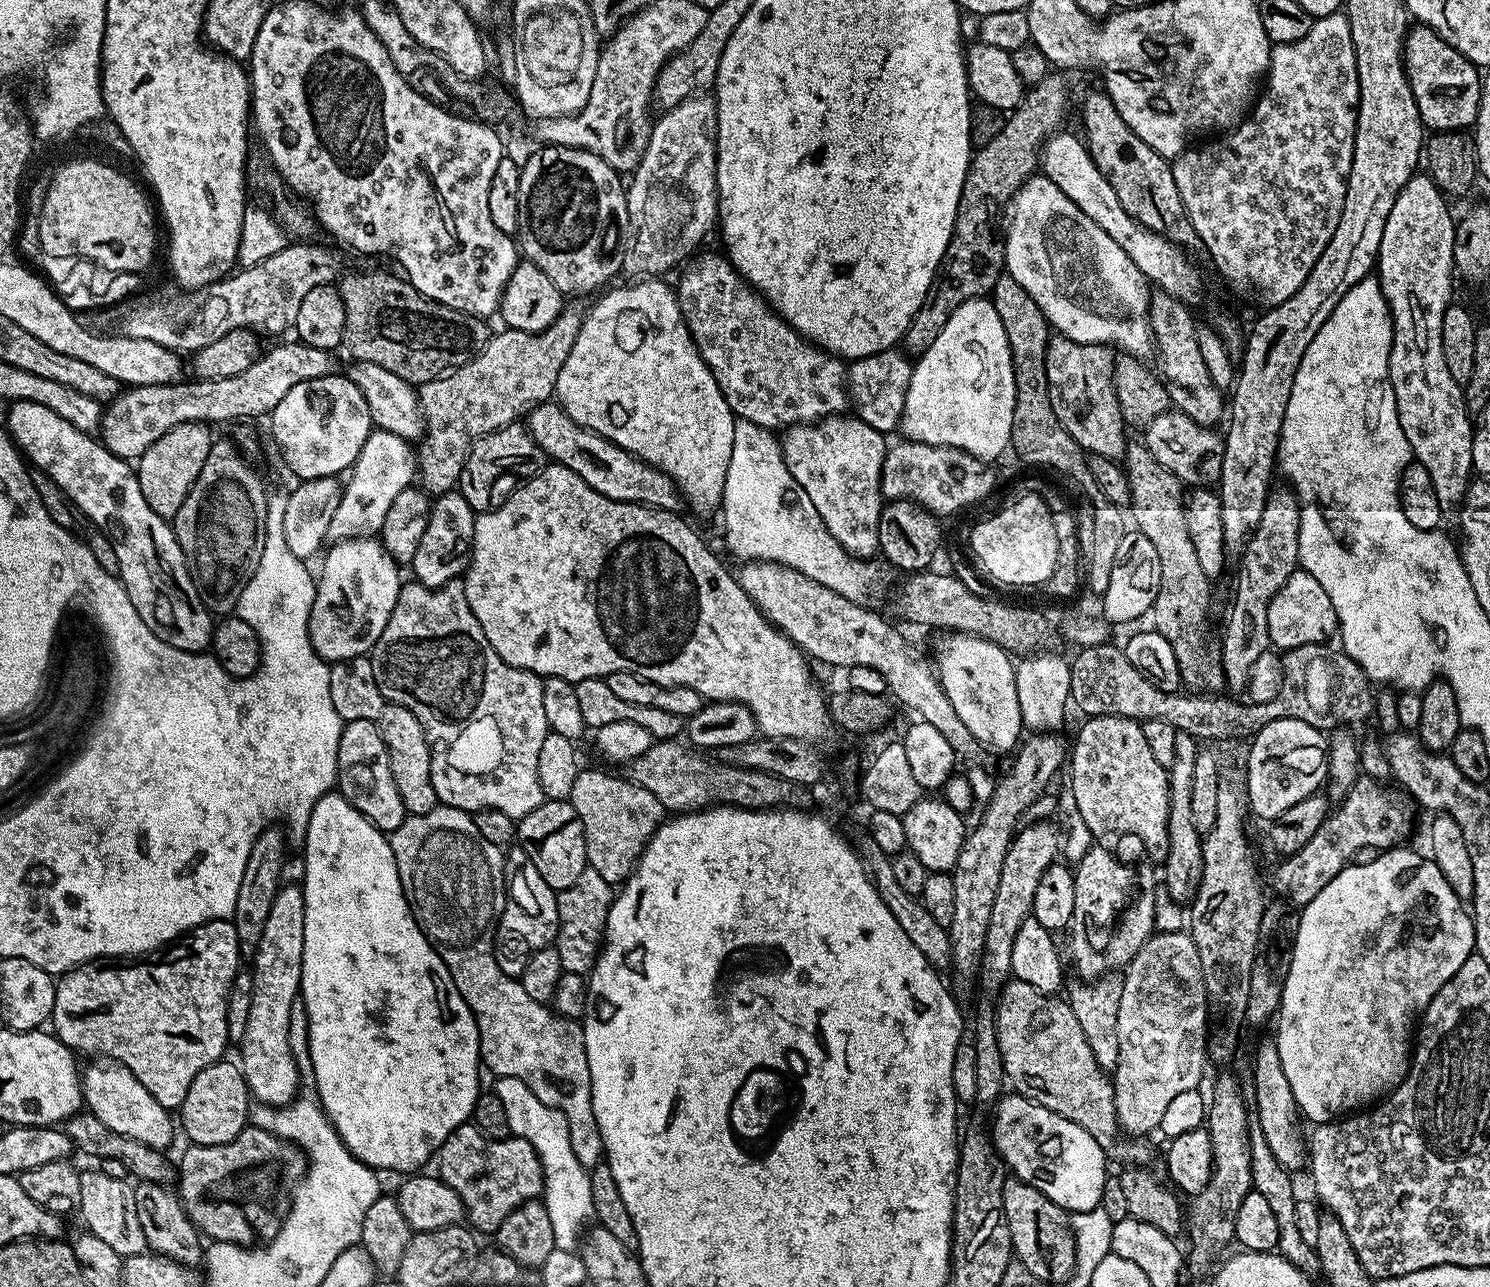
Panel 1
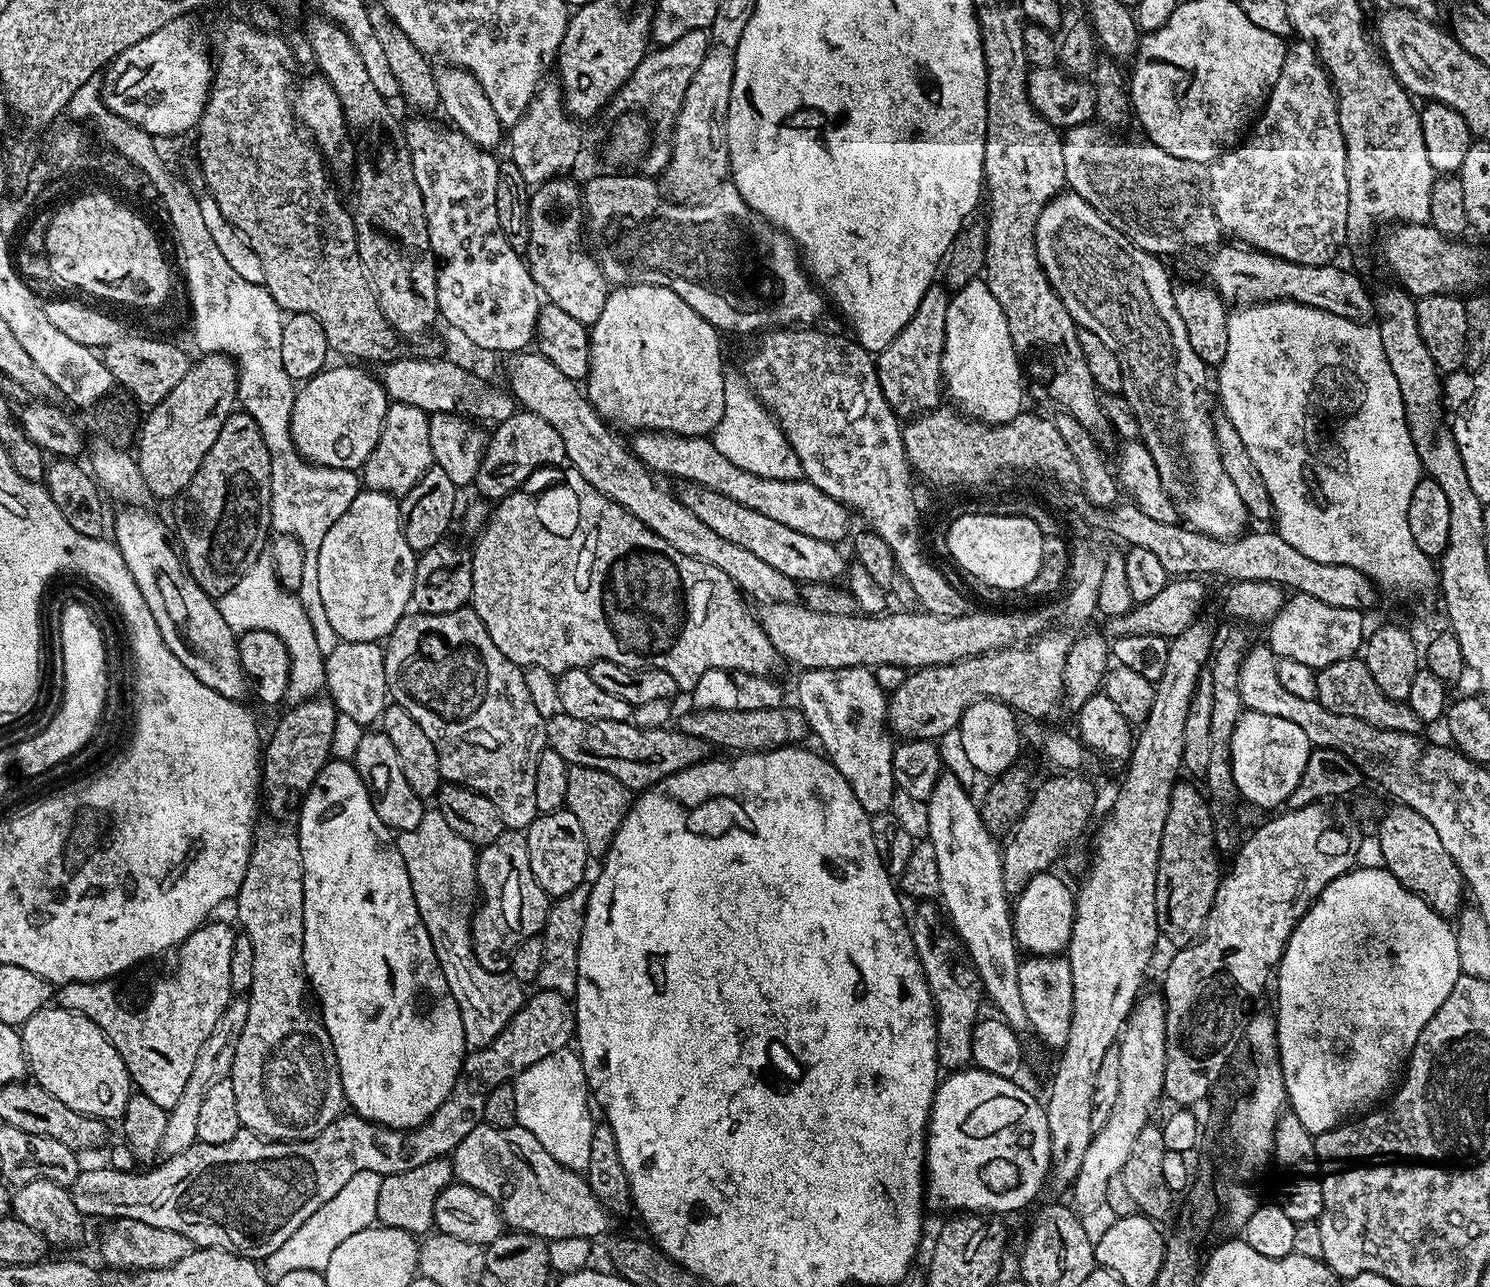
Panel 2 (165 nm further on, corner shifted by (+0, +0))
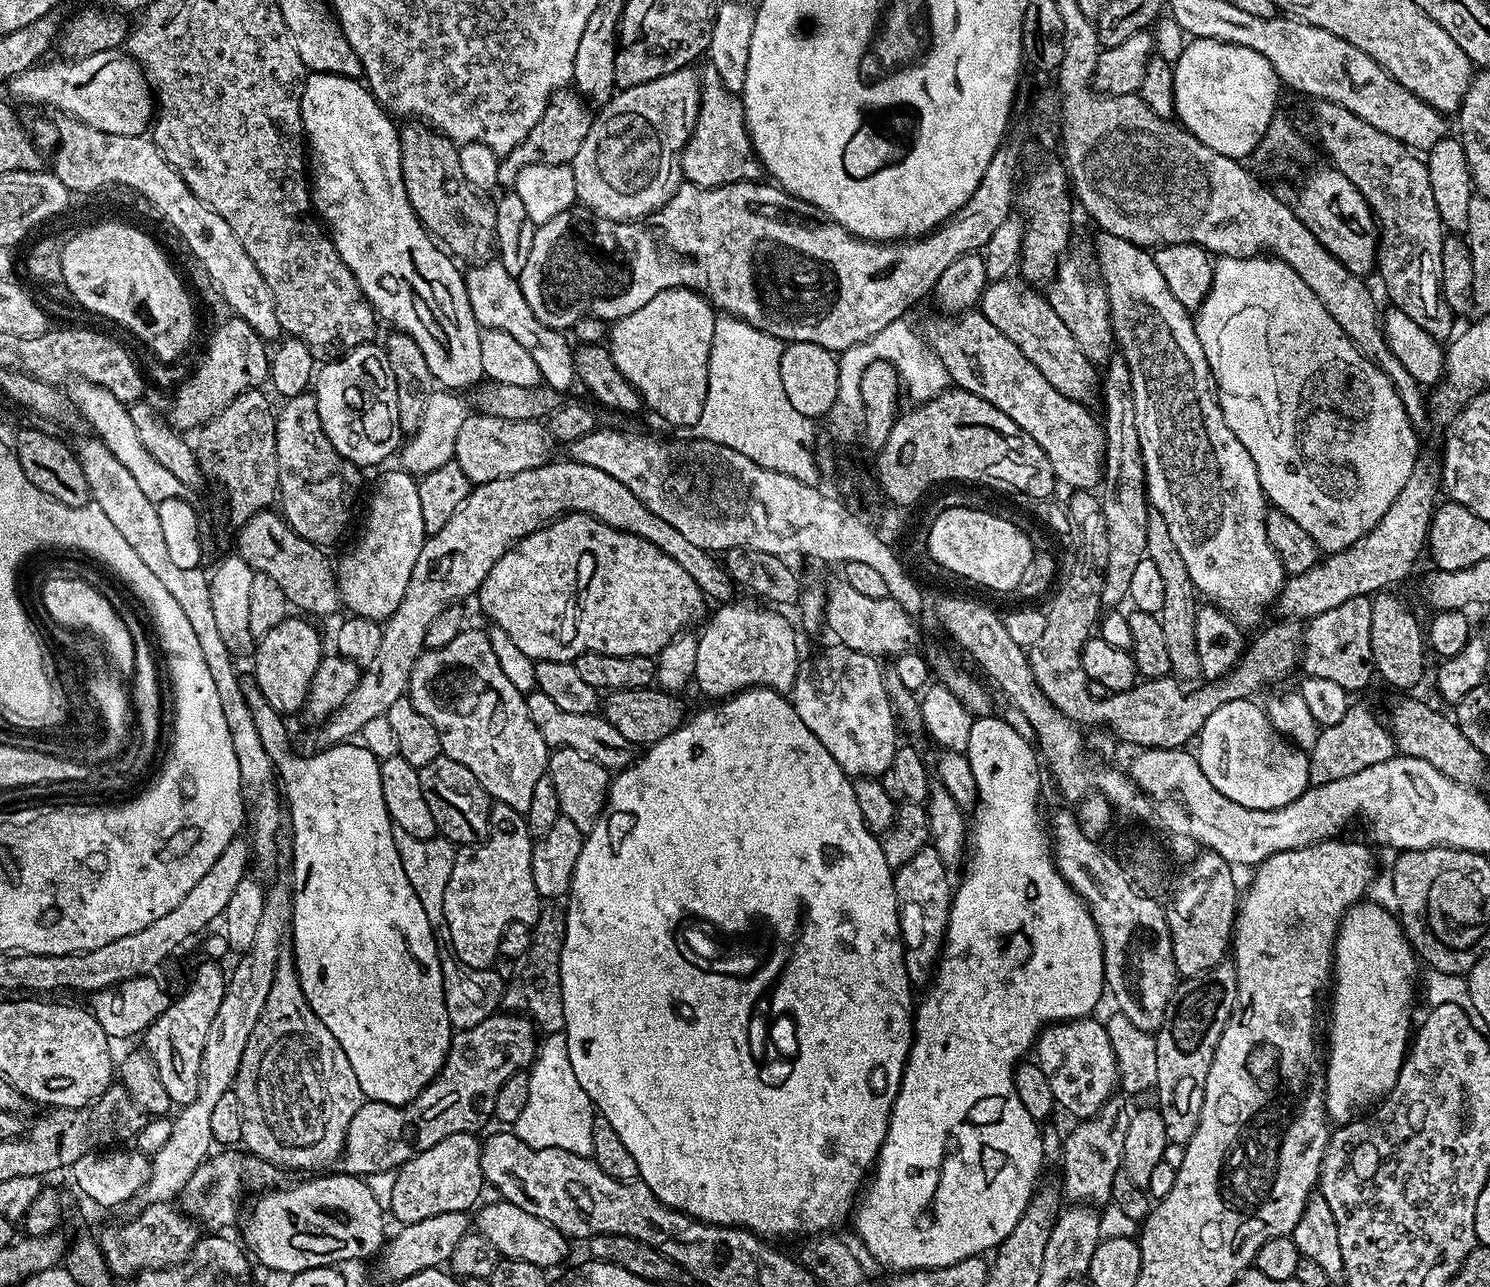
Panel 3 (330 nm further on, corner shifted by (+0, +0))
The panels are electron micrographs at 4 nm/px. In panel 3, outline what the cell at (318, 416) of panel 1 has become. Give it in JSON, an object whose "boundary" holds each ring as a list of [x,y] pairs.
{"boundary":[[[376,342],[360,344],[315,373],[314,395],[326,436],[342,458],[359,466],[380,464],[402,444],[398,399],[385,349]]]}

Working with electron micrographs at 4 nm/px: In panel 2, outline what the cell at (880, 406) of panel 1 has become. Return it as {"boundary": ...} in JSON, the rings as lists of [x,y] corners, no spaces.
{"boundary":[[[933,282],[922,294],[922,302],[918,302],[918,310],[910,318],[910,322],[875,357],[878,382],[882,386],[882,394],[886,402],[901,418],[915,418],[921,412],[930,412],[941,407],[942,400],[942,358],[943,346],[946,342],[946,314],[950,292],[943,283]]]}

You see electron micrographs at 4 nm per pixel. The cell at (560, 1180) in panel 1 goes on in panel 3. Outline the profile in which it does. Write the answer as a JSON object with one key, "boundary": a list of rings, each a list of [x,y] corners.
{"boundary":[[[564,1031],[549,1032],[539,1041],[528,1077],[530,1099],[514,1126],[517,1138],[531,1148],[557,1148],[570,1154],[591,1157],[594,1109],[586,1090],[582,1090],[582,1085],[578,1083],[574,1066],[570,1066],[570,1050],[566,1046]]]}

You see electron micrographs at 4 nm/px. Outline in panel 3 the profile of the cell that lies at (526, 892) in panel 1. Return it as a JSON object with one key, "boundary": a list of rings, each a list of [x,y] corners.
{"boundary":[[[499,802],[493,803],[490,826],[492,828],[488,831],[488,837],[481,844],[464,846],[457,851],[454,870],[450,870],[450,882],[446,882],[444,925],[450,930],[450,942],[457,960],[471,968],[492,968],[496,963],[498,942],[506,926],[514,922],[531,926],[542,911],[542,898],[534,886],[532,873],[534,837],[528,832],[525,813]]]}

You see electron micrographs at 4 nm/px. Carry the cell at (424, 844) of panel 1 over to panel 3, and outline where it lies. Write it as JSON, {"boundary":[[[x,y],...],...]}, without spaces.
{"boundary":[[[393,827],[392,833],[394,846],[398,846],[398,858],[402,858],[402,870],[406,870],[406,878],[410,878],[410,886],[414,886],[414,894],[418,894],[418,902],[422,902],[422,910],[426,910],[426,918],[430,918],[430,926],[436,933],[436,945],[440,951],[440,965],[444,975],[446,1014],[453,1029],[478,1026],[478,1022],[497,1015],[504,999],[506,984],[492,968],[466,966],[461,960],[457,960],[456,953],[452,950],[450,930],[444,925],[444,899],[446,882],[450,882],[450,870],[454,870],[457,845],[439,835],[428,840],[413,838],[411,834],[406,834],[406,830],[397,827]]]}

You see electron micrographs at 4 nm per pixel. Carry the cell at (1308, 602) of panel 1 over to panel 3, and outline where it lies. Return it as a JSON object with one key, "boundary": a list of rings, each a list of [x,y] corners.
{"boundary":[[[1367,596],[1350,598],[1326,614],[1318,614],[1307,621],[1304,630],[1302,649],[1302,668],[1309,676],[1326,678],[1329,682],[1338,682],[1350,694],[1356,694],[1374,680],[1371,656],[1370,624],[1372,601]]]}

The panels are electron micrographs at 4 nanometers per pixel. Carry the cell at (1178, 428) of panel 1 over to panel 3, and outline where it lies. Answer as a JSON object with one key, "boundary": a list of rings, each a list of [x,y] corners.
{"boundary":[[[1012,279],[991,281],[980,296],[978,311],[994,326],[998,326],[998,330],[1002,330],[1002,334],[1006,334],[1006,338],[1010,338],[1014,346],[1018,346],[1022,354],[1038,367],[1054,390],[1079,404],[1091,405],[1090,402],[1095,398],[1097,401],[1100,390],[1100,374],[1097,367],[1078,349],[1078,344],[1074,342],[1074,334],[1066,330],[1062,318],[1054,314],[1047,299],[1041,293],[1039,296],[1036,293],[1039,291],[1023,279]]]}

